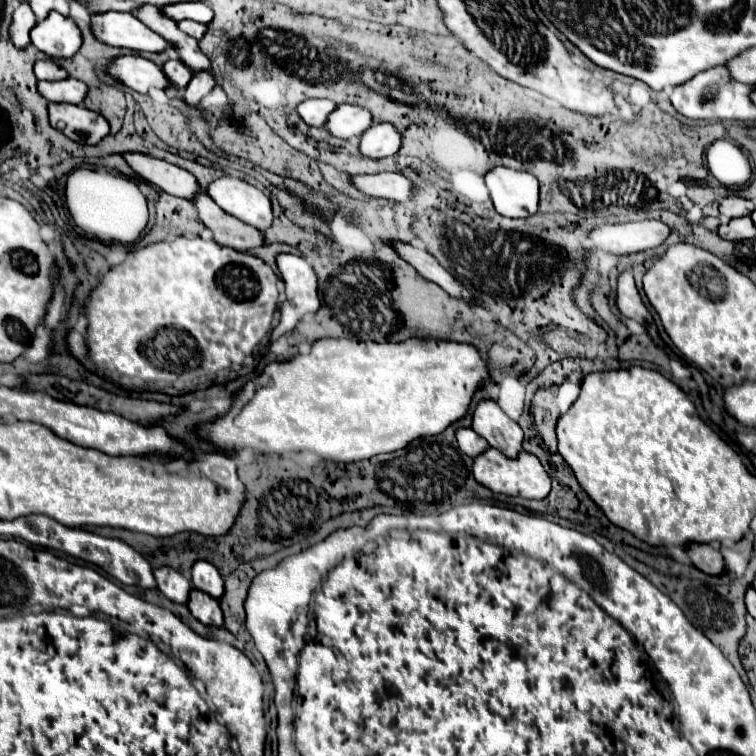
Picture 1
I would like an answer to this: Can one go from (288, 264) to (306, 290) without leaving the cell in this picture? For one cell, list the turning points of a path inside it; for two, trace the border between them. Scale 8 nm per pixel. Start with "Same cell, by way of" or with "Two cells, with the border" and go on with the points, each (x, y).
Same cell, by way of (292, 278)

